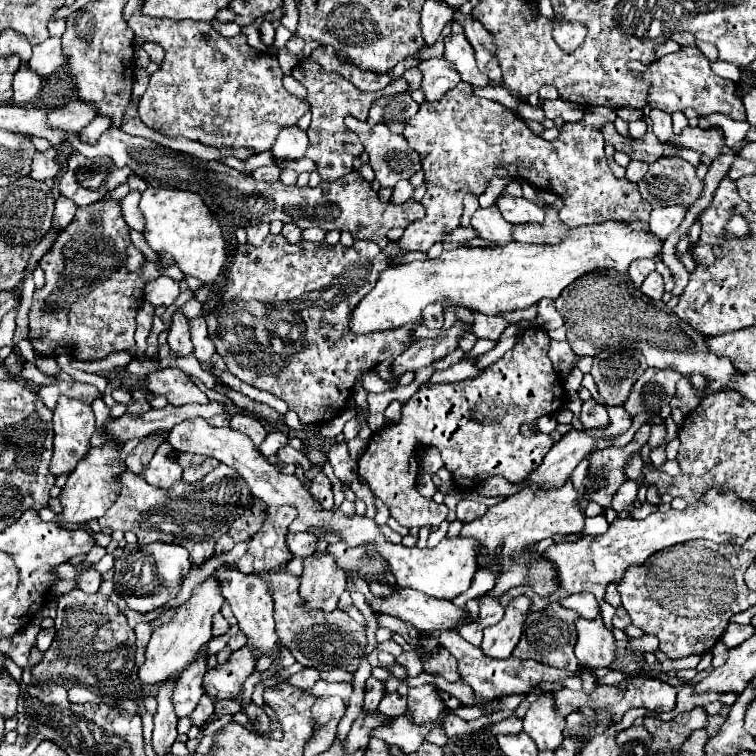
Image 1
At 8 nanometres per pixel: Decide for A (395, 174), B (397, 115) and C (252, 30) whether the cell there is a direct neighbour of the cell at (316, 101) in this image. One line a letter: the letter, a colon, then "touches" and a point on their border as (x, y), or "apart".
A: touches (353, 131)
B: touches (380, 97)
C: apart

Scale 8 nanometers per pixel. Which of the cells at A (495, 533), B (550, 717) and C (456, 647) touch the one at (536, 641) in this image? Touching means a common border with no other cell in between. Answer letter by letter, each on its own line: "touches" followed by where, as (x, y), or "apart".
A: apart
B: apart
C: touches (544, 663)

